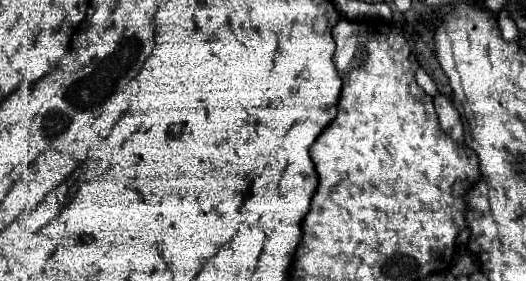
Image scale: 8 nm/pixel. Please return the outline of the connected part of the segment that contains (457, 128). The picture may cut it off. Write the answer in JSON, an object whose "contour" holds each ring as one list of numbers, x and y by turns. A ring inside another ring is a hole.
{"contour":[[436,94,434,104,436,104,434,108,436,108,436,114,438,114,440,126,448,132,448,136,454,142,464,144,464,124,462,124,462,118,460,118,460,112,454,108,452,100,444,94]]}

